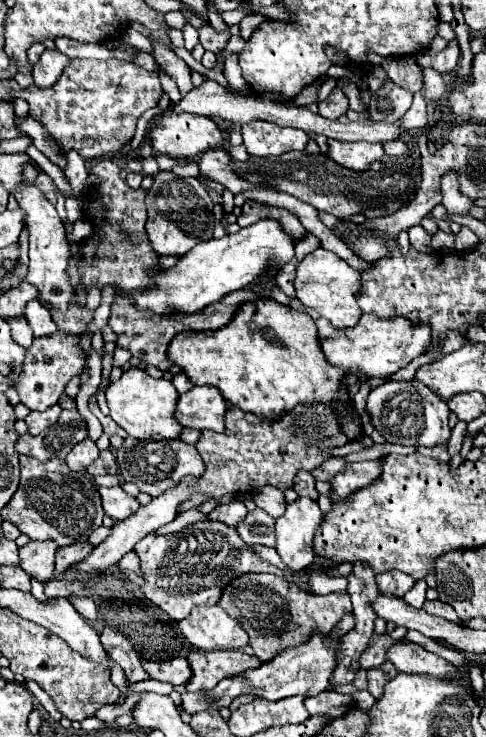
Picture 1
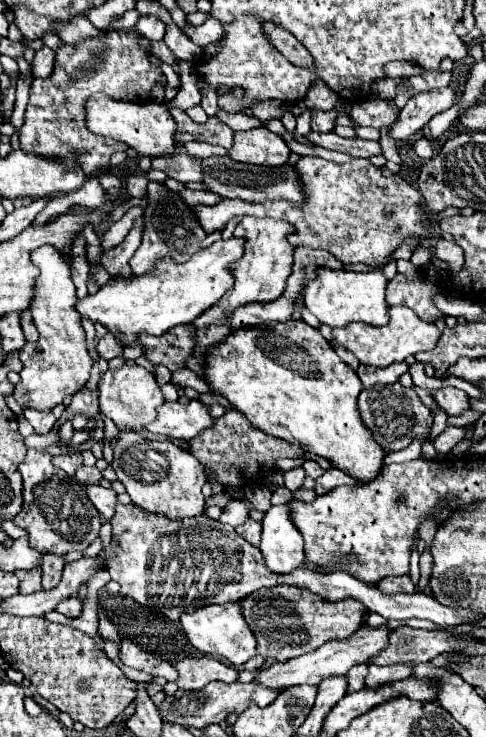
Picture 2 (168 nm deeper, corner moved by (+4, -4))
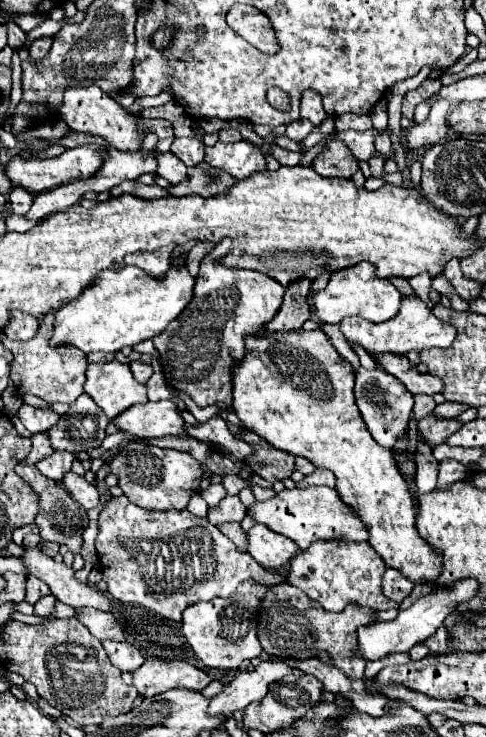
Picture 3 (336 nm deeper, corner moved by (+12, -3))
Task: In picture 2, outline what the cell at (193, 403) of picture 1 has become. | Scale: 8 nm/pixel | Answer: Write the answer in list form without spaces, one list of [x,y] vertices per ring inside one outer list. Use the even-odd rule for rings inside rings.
[[[200,400],[182,402],[164,402],[158,410],[158,418],[148,426],[150,432],[168,434],[172,438],[190,440],[208,426],[212,426],[214,418],[208,412],[210,408]]]

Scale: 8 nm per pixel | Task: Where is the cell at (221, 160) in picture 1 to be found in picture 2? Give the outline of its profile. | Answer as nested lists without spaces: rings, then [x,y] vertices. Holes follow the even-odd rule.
[[[170,154],[152,158],[152,168],[164,170],[168,178],[180,180],[180,182],[204,182],[200,158],[192,158],[188,154]]]

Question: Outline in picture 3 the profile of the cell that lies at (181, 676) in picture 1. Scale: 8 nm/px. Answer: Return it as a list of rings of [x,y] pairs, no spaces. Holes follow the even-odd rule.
[[[104,641],[106,655],[110,663],[120,671],[134,671],[138,669],[146,659],[144,655],[130,643],[118,643],[118,641]]]

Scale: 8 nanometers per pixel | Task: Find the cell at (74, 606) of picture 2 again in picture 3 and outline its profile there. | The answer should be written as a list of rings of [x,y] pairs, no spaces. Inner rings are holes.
[[[42,597],[36,605],[34,605],[34,615],[38,615],[38,617],[48,617],[50,613],[52,613],[52,609],[54,609],[54,597]]]

